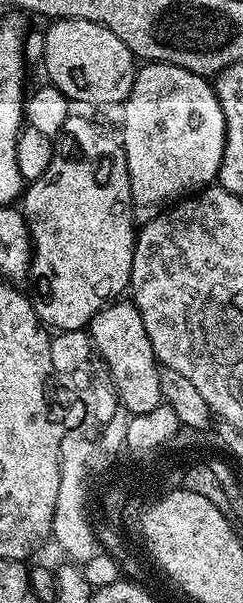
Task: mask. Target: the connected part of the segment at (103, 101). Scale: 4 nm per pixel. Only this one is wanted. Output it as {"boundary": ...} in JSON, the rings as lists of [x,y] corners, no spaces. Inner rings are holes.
{"boundary":[[[59,18],[51,21],[46,30],[46,39],[42,42],[42,62],[46,65],[49,85],[60,88],[64,96],[71,103],[91,102],[94,106],[114,106],[122,104],[130,95],[136,73],[136,59],[134,53],[116,36],[116,32],[108,32],[100,24],[92,20],[72,20]]]}

